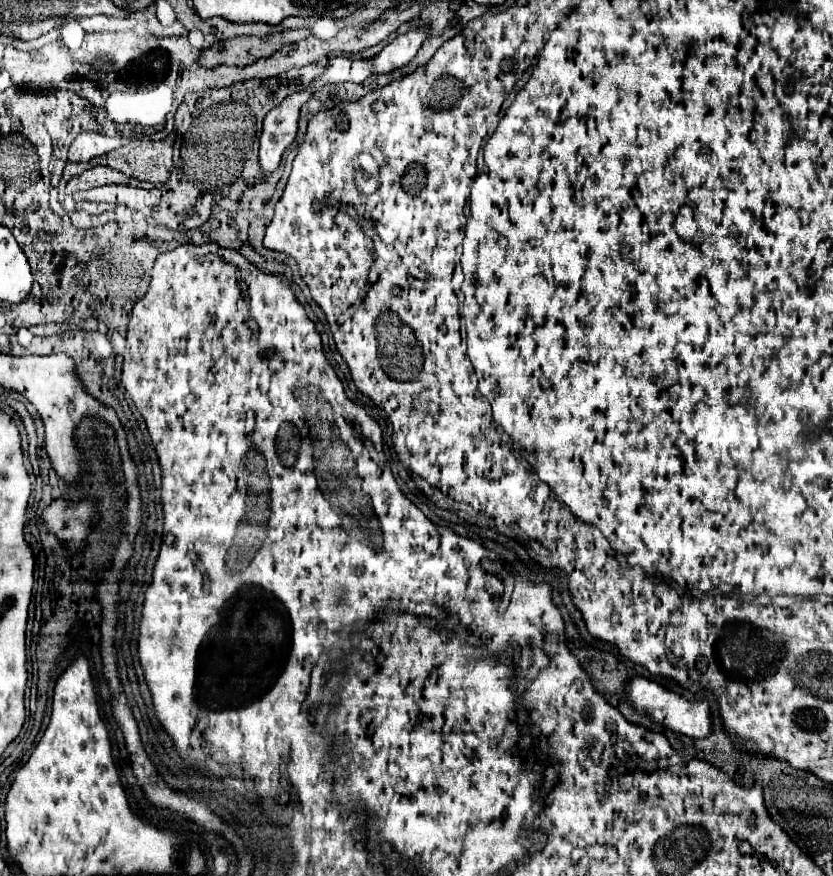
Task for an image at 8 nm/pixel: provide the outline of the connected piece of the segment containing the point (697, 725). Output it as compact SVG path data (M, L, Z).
M634 677L632 685L628 687L628 699L630 703L636 707L638 713L648 713L654 721L666 725L672 731L678 731L682 735L688 737L708 737L712 733L712 711L710 711L710 703L706 699L698 699L698 701L690 701L670 689L666 689L664 685L644 679L644 677Z

